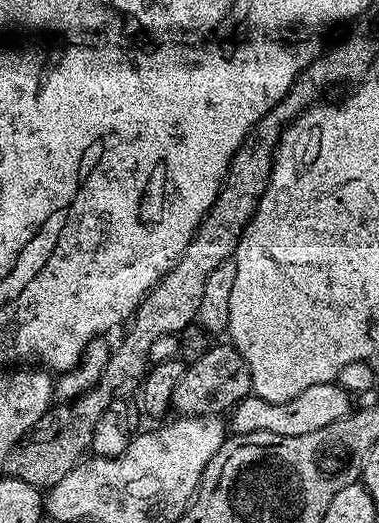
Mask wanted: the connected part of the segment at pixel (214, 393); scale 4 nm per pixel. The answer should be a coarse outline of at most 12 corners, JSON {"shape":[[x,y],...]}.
{"shape":[[231,344],[210,345],[175,384],[178,415],[216,415],[250,397]]}

